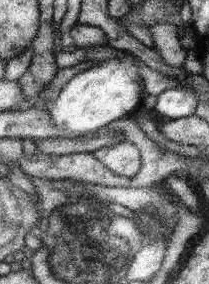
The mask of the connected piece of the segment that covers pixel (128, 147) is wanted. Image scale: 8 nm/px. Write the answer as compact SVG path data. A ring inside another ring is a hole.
M128 139L113 145L92 151L94 156L108 171L115 176L132 177L140 169L143 160L142 149L132 145Z

